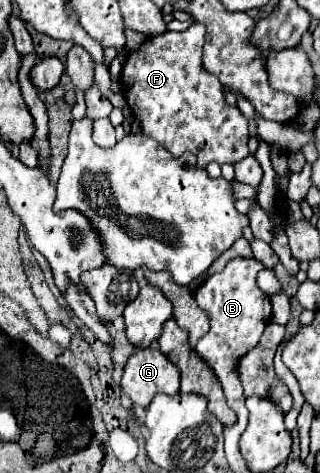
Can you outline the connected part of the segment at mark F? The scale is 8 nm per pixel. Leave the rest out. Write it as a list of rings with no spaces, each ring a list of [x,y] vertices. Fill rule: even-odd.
[[[191,23],[185,33],[165,31],[163,35],[147,37],[137,51],[127,53],[119,77],[121,91],[141,133],[161,143],[175,157],[191,151],[201,169],[211,161],[219,165],[237,163],[249,155],[247,119],[237,107],[227,105],[223,85],[205,71],[201,63],[203,39],[205,27],[201,23]]]

